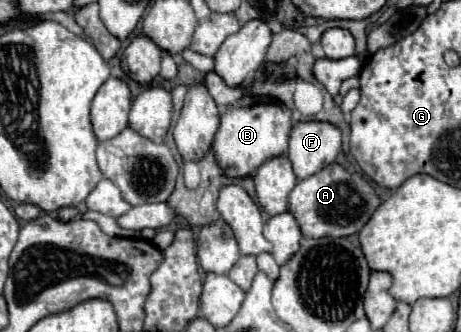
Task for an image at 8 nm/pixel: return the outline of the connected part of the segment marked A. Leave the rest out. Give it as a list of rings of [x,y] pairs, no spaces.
[[[329,164],[317,174],[299,180],[289,194],[289,212],[297,218],[305,238],[341,238],[357,234],[379,204],[381,198],[375,194],[369,180],[359,172],[347,172],[341,164]]]

